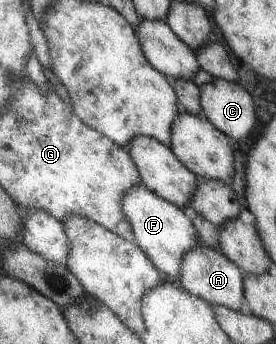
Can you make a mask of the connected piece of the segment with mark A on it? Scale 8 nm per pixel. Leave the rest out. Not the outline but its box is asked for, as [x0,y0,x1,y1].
[180,244,245,311]

